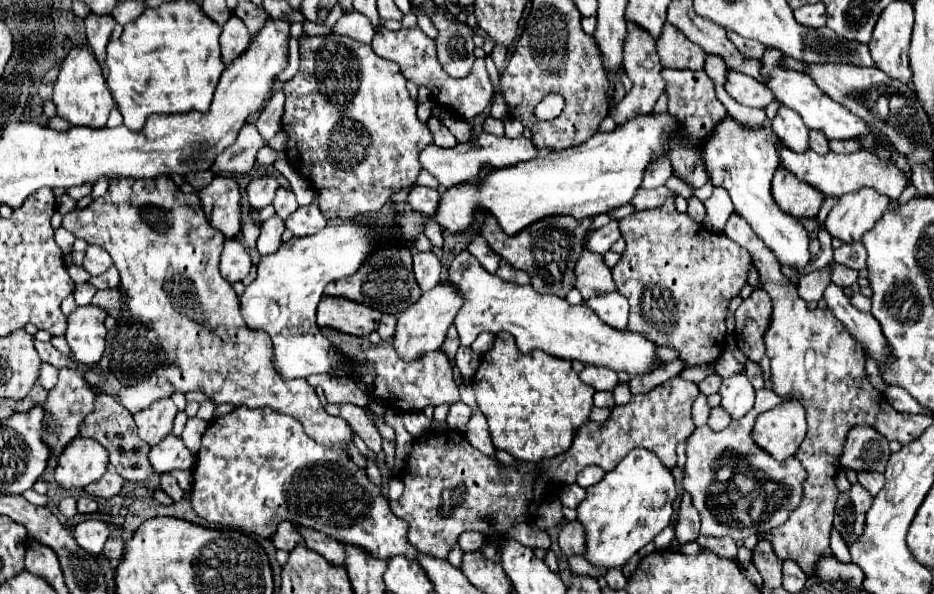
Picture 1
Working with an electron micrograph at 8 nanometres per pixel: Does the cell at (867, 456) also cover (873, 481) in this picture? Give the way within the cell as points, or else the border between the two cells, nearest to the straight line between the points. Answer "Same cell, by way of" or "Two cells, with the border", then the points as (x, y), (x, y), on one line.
Two cells, with the border (857, 472), (867, 470), (884, 473)

